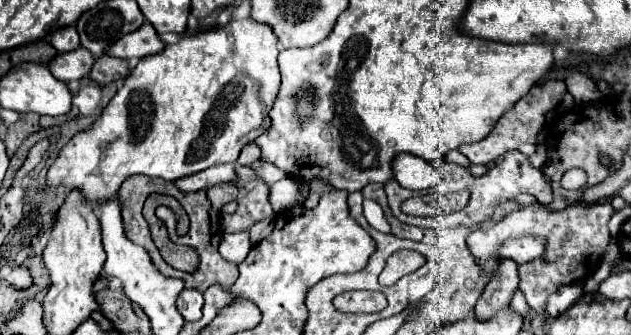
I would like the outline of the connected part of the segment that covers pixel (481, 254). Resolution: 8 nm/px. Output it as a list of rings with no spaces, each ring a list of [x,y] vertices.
[[[609,201],[605,203],[577,203],[561,211],[549,211],[545,205],[529,205],[521,211],[515,211],[495,223],[493,227],[479,229],[469,235],[467,245],[471,249],[471,255],[475,261],[483,267],[487,281],[491,281],[497,273],[497,267],[501,263],[501,257],[497,255],[497,249],[501,243],[517,237],[541,237],[545,241],[545,251],[533,259],[532,262],[518,266],[519,287],[524,294],[529,307],[535,313],[545,313],[545,305],[551,293],[555,293],[563,285],[573,285],[579,281],[585,281],[593,271],[599,267],[601,257],[611,241],[607,223],[613,215],[613,207]]]

